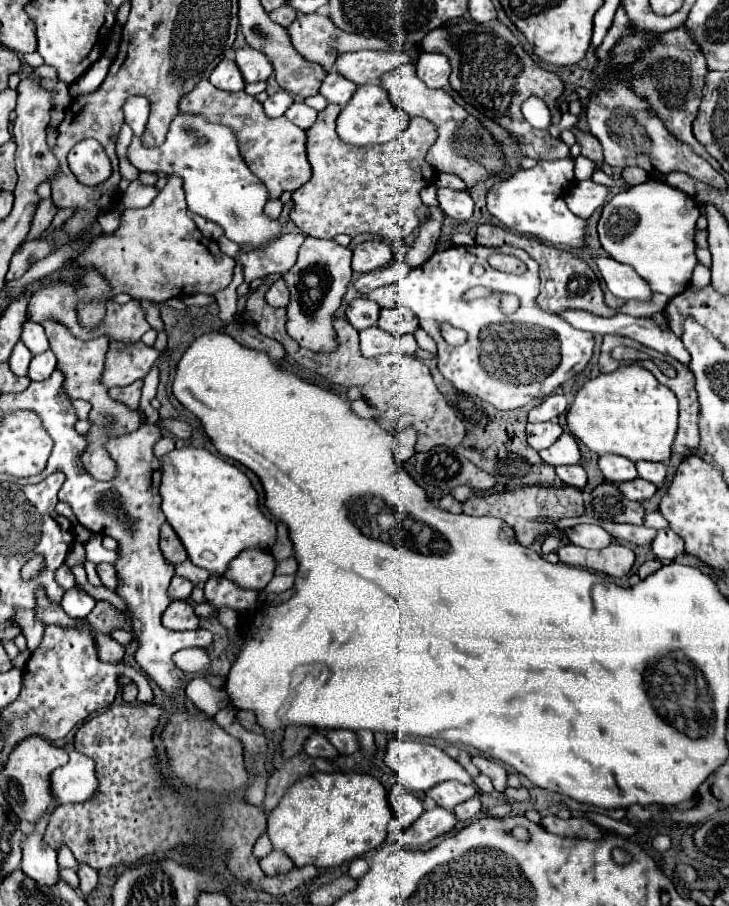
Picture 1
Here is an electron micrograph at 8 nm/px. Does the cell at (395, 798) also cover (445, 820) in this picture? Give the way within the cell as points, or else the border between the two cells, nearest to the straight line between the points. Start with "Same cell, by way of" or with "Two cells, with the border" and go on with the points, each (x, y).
Two cells, with the border (399, 833), (401, 831), (406, 831), (408, 829), (408, 826), (411, 826), (425, 811)

